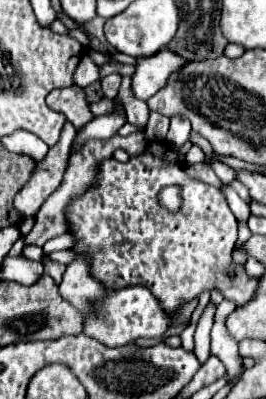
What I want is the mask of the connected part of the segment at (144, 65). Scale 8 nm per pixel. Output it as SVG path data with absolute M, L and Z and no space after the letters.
M159 50L159 54L153 54L151 58L137 58L135 74L131 76L131 90L133 96L139 100L151 98L159 88L165 86L167 76L171 72L177 72L187 60L179 58L171 50Z

